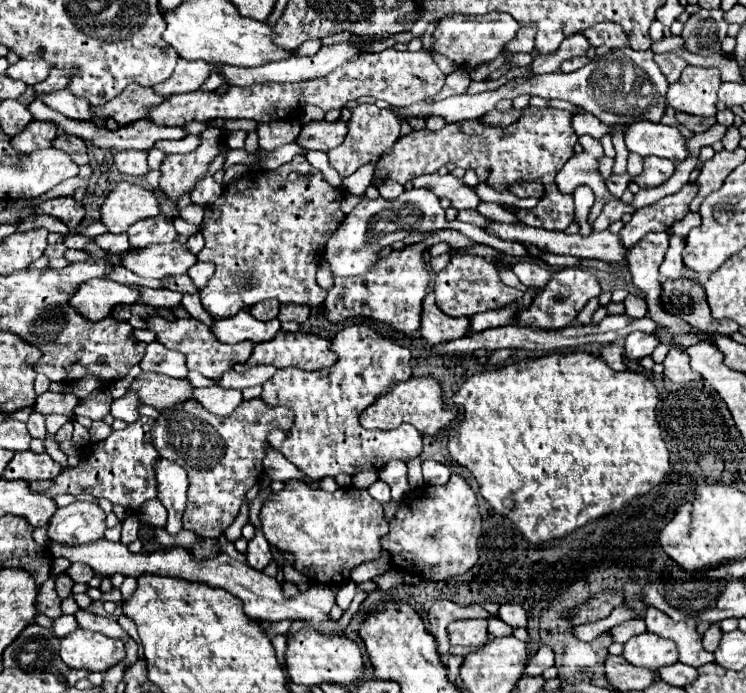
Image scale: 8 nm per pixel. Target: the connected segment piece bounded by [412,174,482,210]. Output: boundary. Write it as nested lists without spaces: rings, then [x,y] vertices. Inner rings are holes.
[[[426,174],[426,176],[420,176],[420,178],[412,180],[412,184],[416,188],[426,188],[440,198],[442,196],[448,198],[454,204],[456,210],[476,210],[478,204],[482,202],[474,188],[466,186],[460,178],[456,178],[452,174],[446,174],[446,176]]]

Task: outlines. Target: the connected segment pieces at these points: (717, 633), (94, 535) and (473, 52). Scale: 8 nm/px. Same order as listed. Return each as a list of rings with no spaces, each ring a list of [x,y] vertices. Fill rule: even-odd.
[[[712,624],[712,626],[706,630],[702,644],[704,644],[704,648],[708,648],[708,652],[714,652],[714,650],[718,648],[720,640],[722,640],[722,630],[720,630],[718,624]]]
[[[74,502],[58,508],[48,524],[50,542],[80,546],[104,538],[106,514],[94,502]]]
[[[488,12],[482,16],[448,16],[440,20],[438,28],[434,30],[434,50],[448,56],[460,68],[476,68],[494,60],[516,32],[516,20],[500,12]]]

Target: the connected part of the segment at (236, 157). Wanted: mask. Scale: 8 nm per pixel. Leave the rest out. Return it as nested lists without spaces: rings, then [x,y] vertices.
[[[228,150],[228,154],[226,154],[226,160],[224,160],[224,172],[232,166],[232,164],[246,164],[246,166],[250,166],[252,162],[256,162],[258,158],[256,158],[256,154],[248,154],[246,150]]]

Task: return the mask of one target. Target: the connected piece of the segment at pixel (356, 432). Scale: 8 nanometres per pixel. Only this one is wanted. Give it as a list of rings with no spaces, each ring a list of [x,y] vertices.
[[[352,324],[340,330],[332,340],[332,350],[340,356],[332,368],[316,372],[284,368],[276,370],[276,374],[262,384],[260,398],[266,404],[294,410],[290,432],[270,432],[268,444],[314,480],[336,476],[338,472],[354,476],[362,470],[380,470],[390,460],[408,462],[420,456],[422,436],[410,424],[382,432],[366,430],[358,422],[362,410],[388,392],[394,382],[406,381],[412,376],[410,350],[382,338],[366,324]]]

